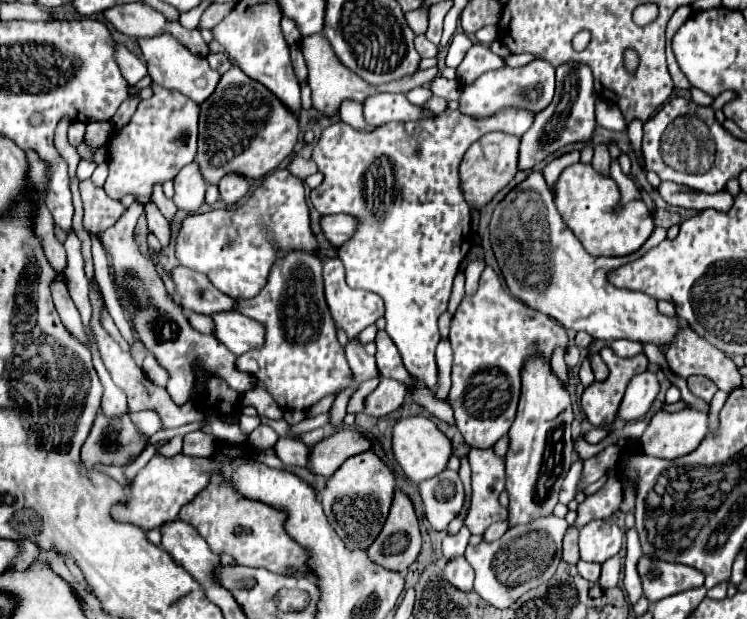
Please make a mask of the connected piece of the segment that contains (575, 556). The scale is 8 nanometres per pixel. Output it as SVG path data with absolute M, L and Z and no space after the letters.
M569 528L565 538L563 538L563 560L567 560L569 564L577 564L579 562L579 550L577 550L577 530Z

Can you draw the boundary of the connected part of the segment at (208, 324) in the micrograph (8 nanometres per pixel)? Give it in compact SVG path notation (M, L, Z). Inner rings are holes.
M193 312L189 315L188 321L195 330L213 335L214 324L209 316Z

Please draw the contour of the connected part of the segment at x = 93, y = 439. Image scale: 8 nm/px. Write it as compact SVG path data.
M101 410L93 422L93 428L81 448L81 460L87 468L95 464L125 468L131 456L139 456L149 444L149 436L143 436L129 414L121 418L107 418Z

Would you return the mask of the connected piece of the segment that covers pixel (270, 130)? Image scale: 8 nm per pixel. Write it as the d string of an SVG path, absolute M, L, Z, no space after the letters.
M237 66L221 76L217 90L201 104L199 116L199 150L195 162L207 184L219 184L225 174L241 174L247 180L259 180L273 172L291 152L297 142L297 118L271 94L263 84L247 78Z

